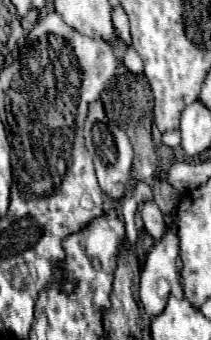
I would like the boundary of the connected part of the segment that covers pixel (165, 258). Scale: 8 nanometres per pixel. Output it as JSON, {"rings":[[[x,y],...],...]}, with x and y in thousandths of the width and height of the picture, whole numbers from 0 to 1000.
{"rings":[[[796,676],[758,712],[701,741],[673,806],[664,806],[664,888],[711,929],[749,929],[796,871],[872,876],[872,859],[844,829],[834,794],[844,753],[844,694],[825,676]]]}

